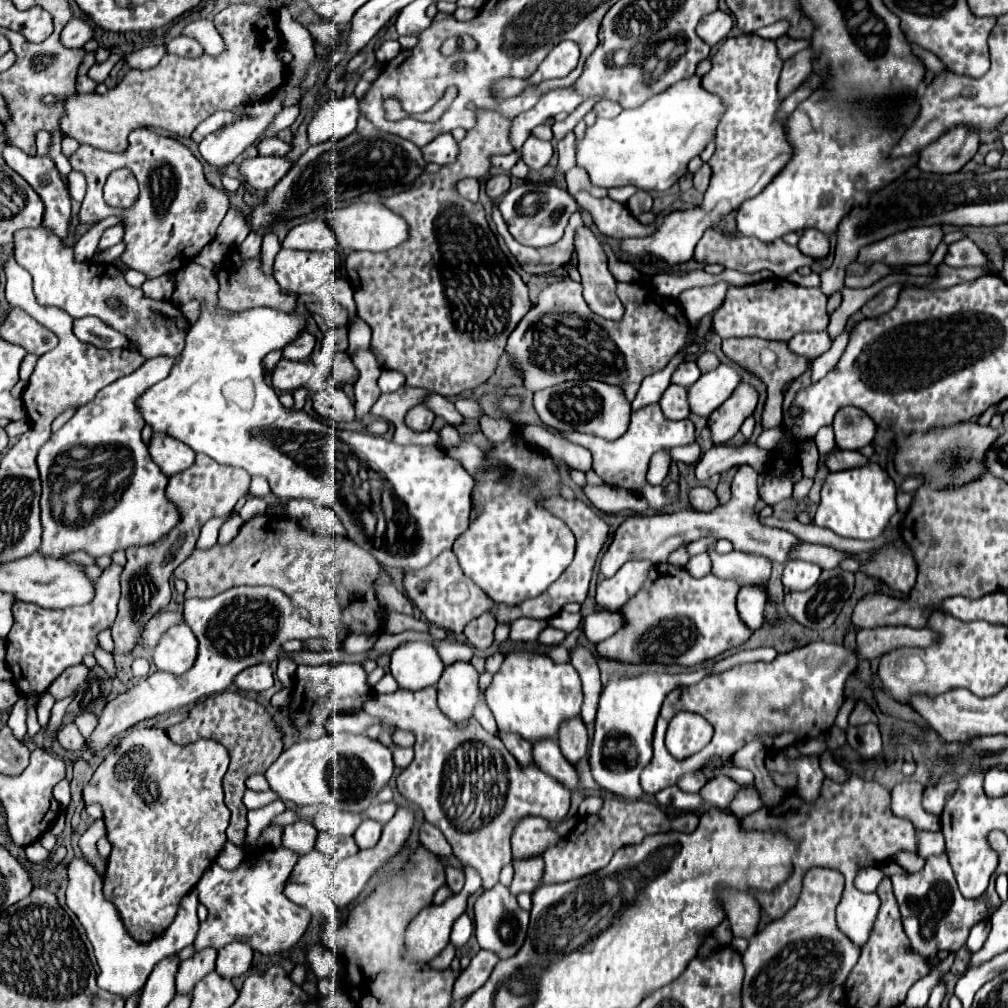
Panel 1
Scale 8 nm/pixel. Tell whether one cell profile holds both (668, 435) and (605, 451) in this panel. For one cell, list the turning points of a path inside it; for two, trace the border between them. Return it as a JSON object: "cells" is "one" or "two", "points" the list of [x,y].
{"cells":"one","points":[[637,440]]}

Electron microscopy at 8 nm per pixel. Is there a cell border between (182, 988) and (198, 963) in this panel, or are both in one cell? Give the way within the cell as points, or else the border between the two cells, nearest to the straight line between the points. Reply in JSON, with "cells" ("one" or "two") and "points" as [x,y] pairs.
{"cells":"one","points":[[185,984]]}

